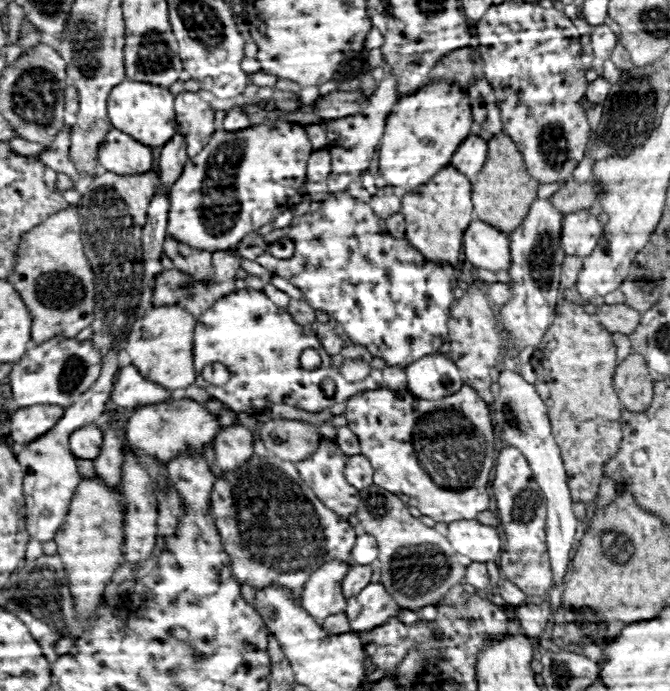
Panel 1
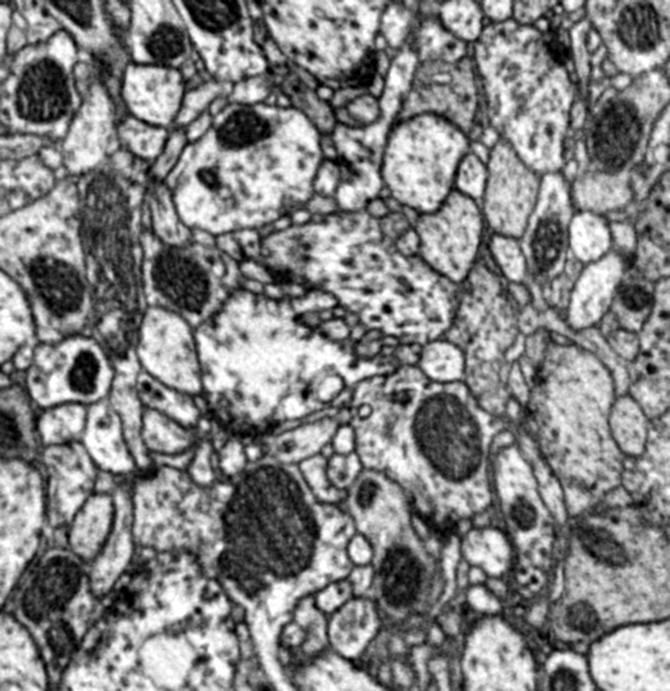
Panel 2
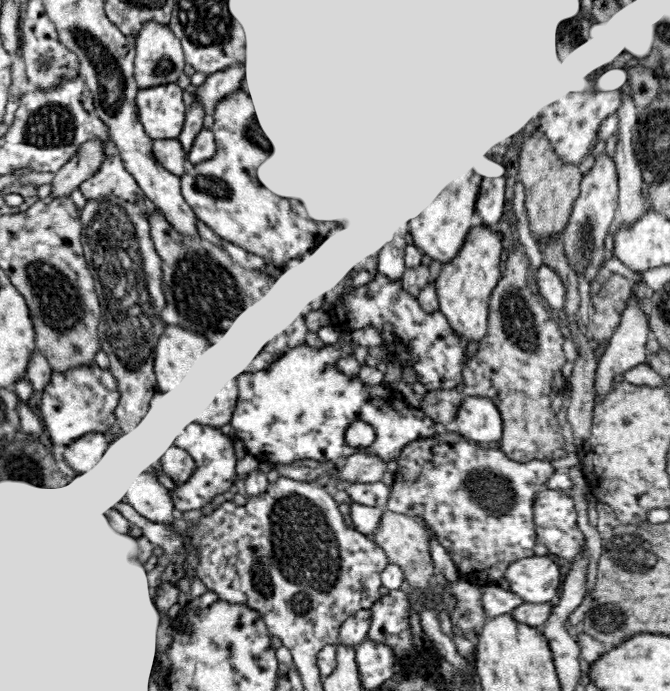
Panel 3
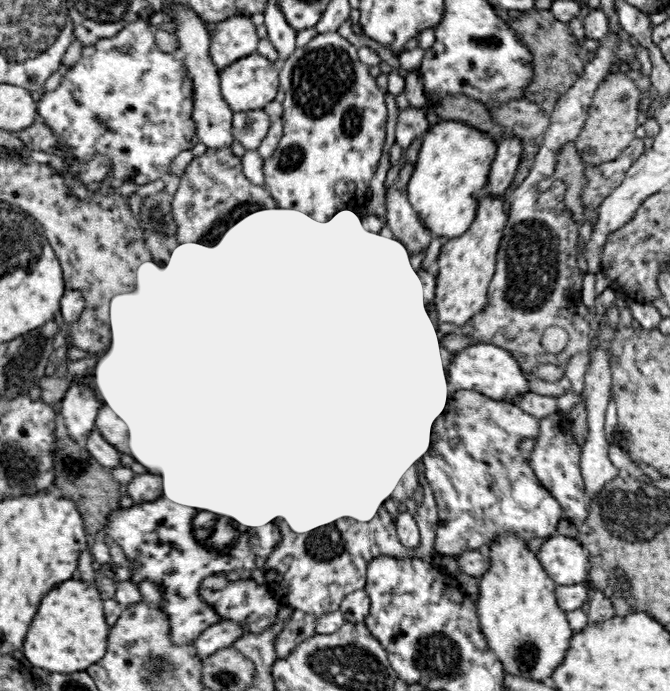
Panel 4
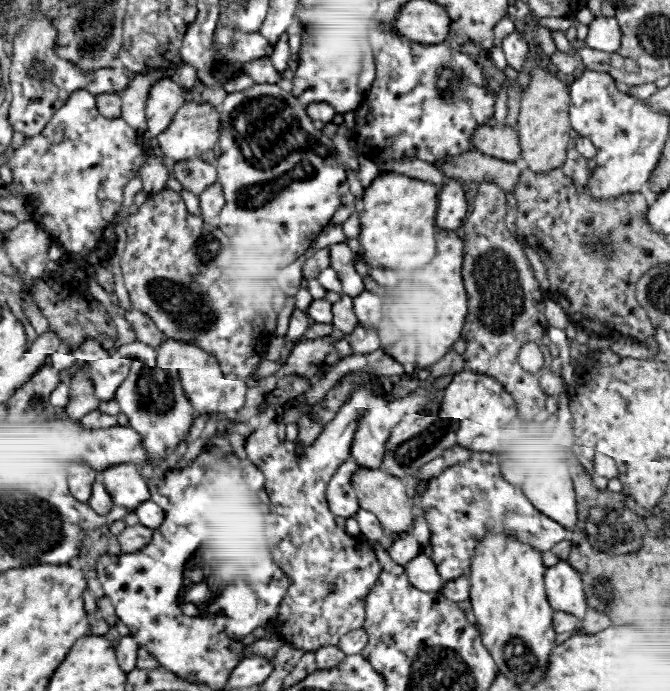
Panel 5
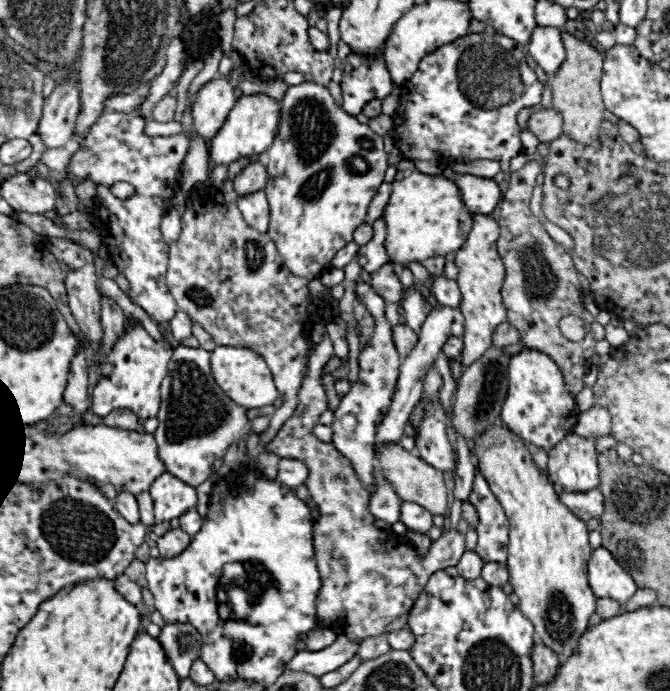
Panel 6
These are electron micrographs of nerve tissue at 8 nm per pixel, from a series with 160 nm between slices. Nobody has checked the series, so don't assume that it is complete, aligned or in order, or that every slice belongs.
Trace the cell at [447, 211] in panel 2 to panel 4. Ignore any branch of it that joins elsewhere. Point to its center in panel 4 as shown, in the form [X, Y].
[465, 262]

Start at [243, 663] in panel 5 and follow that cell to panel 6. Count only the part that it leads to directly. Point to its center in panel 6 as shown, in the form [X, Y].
[318, 663]

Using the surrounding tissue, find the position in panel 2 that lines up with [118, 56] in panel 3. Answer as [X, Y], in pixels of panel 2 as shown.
[118, 31]

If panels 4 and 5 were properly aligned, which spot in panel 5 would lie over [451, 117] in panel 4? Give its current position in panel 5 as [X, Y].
[396, 157]

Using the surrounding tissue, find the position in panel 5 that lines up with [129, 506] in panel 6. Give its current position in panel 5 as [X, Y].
[85, 500]

